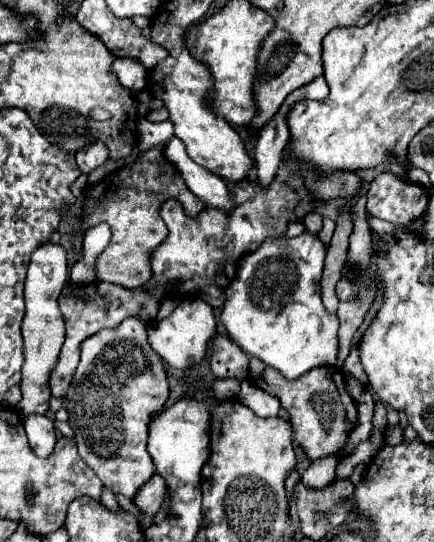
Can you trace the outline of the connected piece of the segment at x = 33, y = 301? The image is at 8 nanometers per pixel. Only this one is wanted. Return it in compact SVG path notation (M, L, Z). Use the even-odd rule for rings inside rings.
M51 241L43 243L43 247L37 247L31 255L31 263L27 269L25 279L25 317L21 323L23 333L23 379L21 379L21 391L23 399L17 405L17 411L27 415L45 415L51 401L51 389L49 389L49 377L55 369L63 339L65 339L65 321L61 317L61 311L57 307L59 293L63 285L67 283L67 257L65 249L61 245L55 245Z

